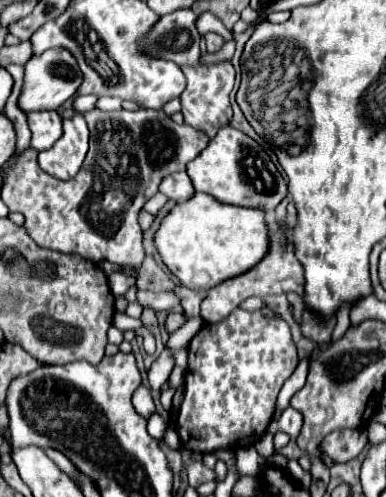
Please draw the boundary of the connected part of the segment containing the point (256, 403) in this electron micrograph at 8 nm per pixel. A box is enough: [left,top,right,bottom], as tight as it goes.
[176,310,298,452]

